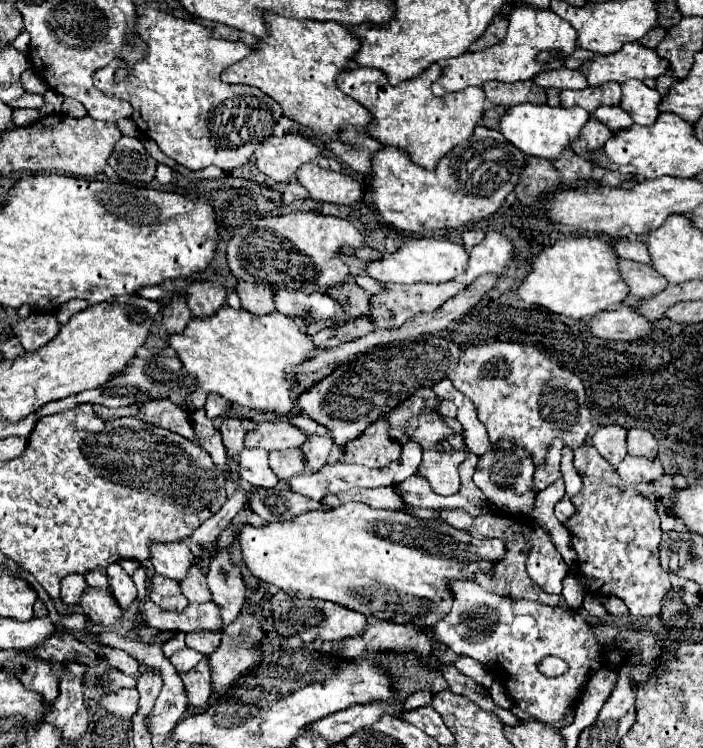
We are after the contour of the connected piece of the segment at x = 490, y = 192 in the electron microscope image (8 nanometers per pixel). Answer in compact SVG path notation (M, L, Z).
M476 126L474 128L474 136L468 138L464 144L458 144L456 148L452 148L452 152L448 152L448 156L444 156L444 160L438 160L436 168L434 170L424 170L420 166L416 166L414 162L408 160L406 152L398 150L398 148L380 148L374 156L372 156L372 178L370 178L370 192L372 192L372 202L374 202L374 208L378 210L378 214L382 216L384 222L392 224L394 228L398 230L406 230L406 232L423 233L431 230L440 230L440 228L458 228L466 222L472 222L472 220L480 220L484 216L490 216L494 214L502 202L506 200L508 192L514 190L514 184L520 180L520 170L524 168L524 154L518 150L518 148L512 148L512 144L508 144L508 140L504 140L504 136L500 136L498 130L490 130L490 128L484 128L484 126Z

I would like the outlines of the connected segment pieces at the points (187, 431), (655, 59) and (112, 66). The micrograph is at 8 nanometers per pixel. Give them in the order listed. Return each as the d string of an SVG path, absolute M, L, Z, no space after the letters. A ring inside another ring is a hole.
M162 398L162 400L148 400L144 404L132 404L128 408L104 408L100 404L94 404L94 412L100 416L100 418L120 418L120 416L136 416L152 426L160 426L160 428L168 428L184 438L188 436L194 436L194 430L192 430L192 422L190 422L190 414Z
M638 42L624 44L612 56L596 54L580 66L590 86L604 82L626 82L630 78L658 78L670 68L668 60L660 58L652 48L644 48Z
M140 8L136 12L136 32L148 44L148 56L134 66L116 58L94 72L94 84L100 92L124 98L132 104L132 120L138 130L154 140L158 148L188 170L202 170L210 164L232 170L252 158L252 150L272 134L274 124L282 118L282 108L262 90L252 86L224 84L220 72L224 66L242 60L252 52L244 42L216 40L210 28L192 20L174 18L166 12ZM116 68L128 68L128 76L116 82Z

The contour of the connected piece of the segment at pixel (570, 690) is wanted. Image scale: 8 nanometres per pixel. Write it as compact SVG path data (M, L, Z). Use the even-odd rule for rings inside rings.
M452 580L448 586L454 592L454 604L448 616L430 628L434 638L440 644L446 644L454 654L478 660L490 672L494 668L520 710L540 722L560 722L566 710L582 696L592 674L602 666L592 626L576 610L496 596L472 580ZM552 654L568 664L566 674L548 678L538 672L536 664Z

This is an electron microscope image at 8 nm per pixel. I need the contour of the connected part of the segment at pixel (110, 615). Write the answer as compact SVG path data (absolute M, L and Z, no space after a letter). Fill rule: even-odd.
M92 588L84 590L84 598L80 598L80 608L94 624L100 626L114 626L122 620L122 610L112 598L108 588Z

